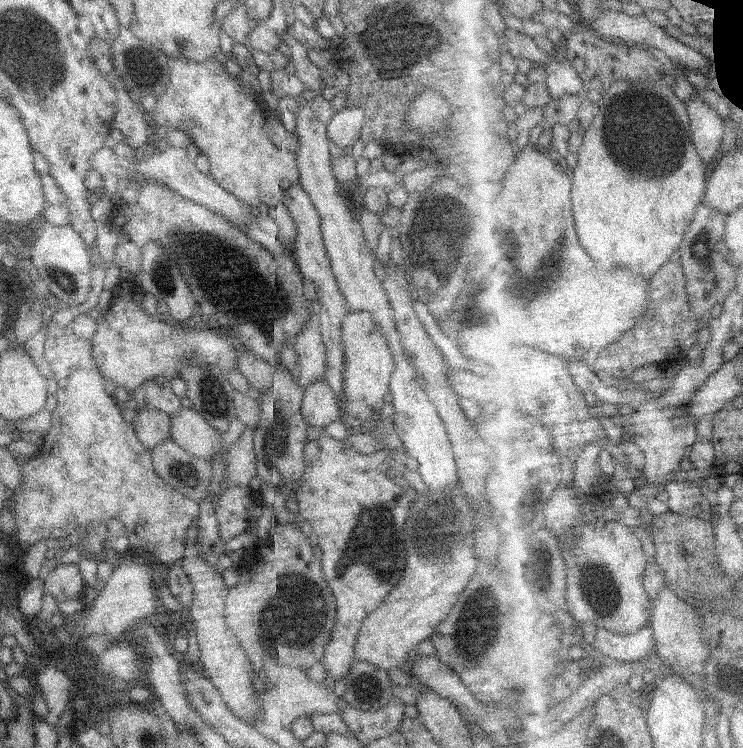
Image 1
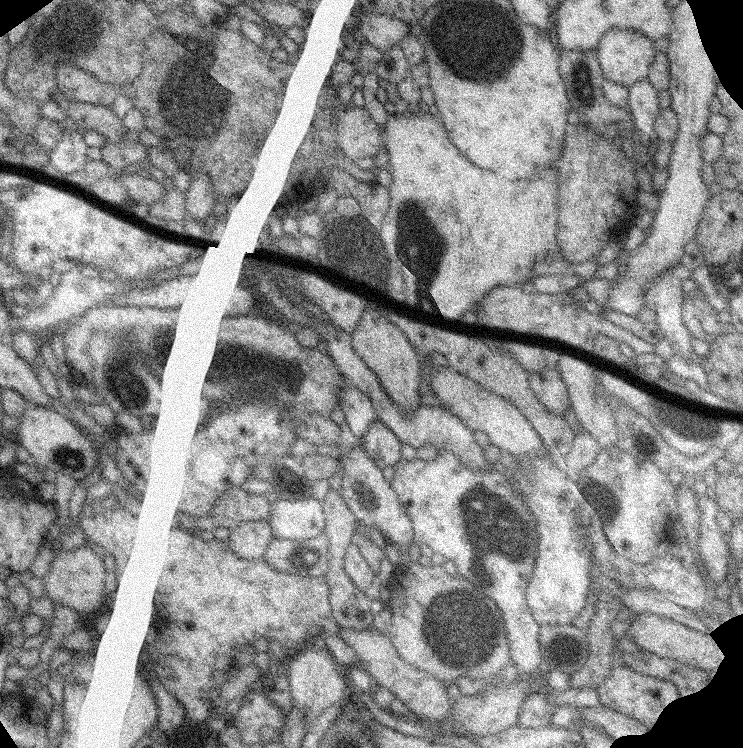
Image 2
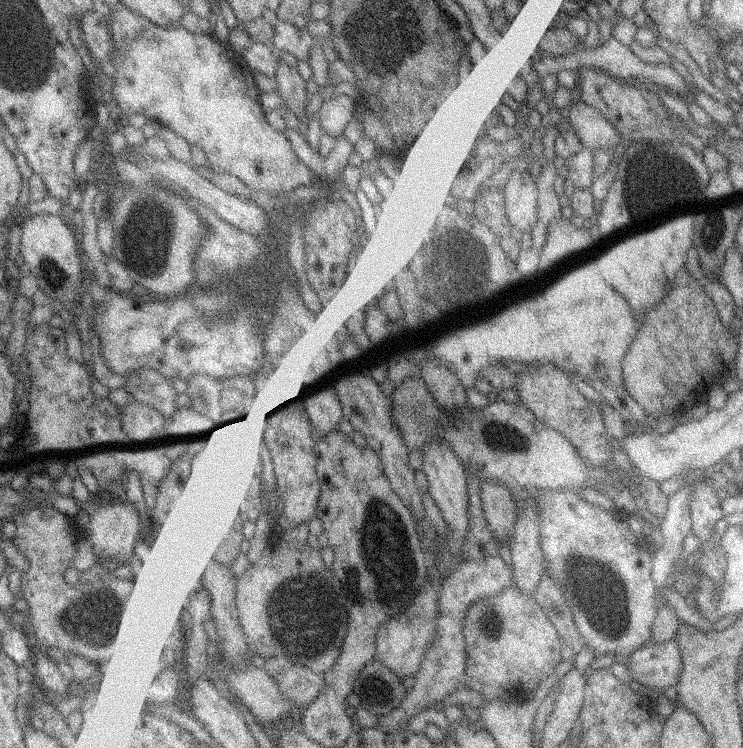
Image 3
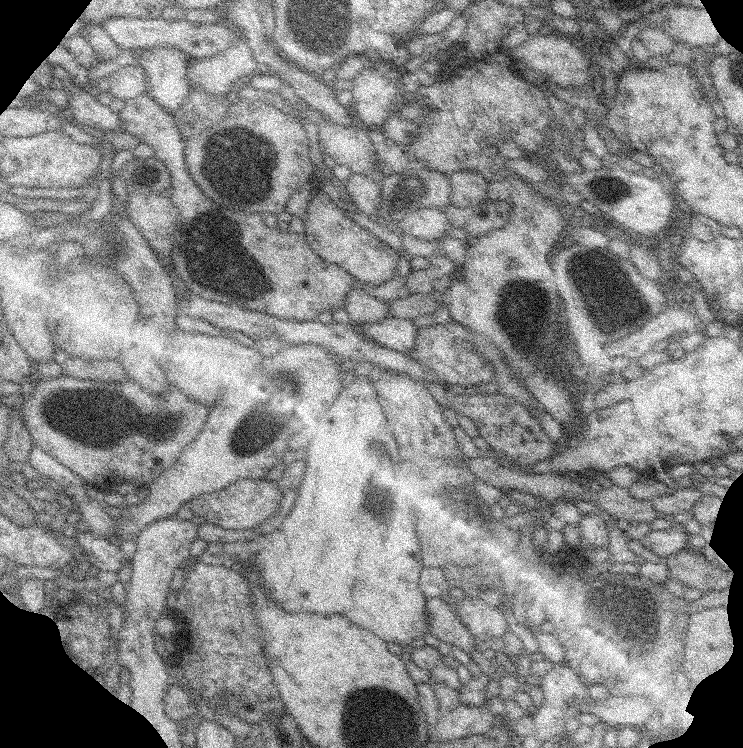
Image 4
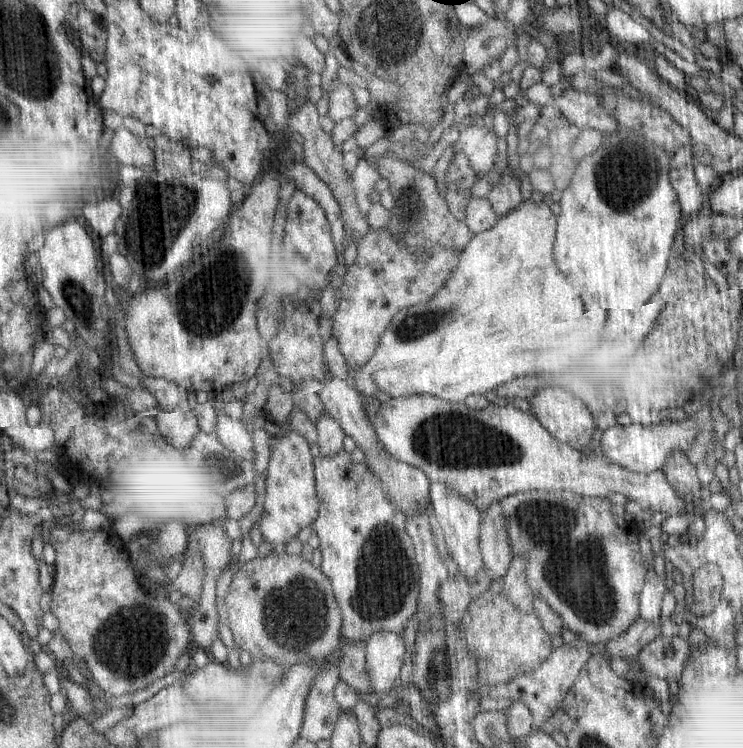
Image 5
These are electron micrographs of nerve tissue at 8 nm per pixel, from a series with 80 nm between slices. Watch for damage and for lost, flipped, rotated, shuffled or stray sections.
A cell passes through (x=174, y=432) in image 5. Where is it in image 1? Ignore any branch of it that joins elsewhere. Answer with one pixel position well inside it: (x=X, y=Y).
(x=153, y=427)

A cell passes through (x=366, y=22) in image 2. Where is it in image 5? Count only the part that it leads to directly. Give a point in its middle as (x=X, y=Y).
(x=582, y=109)

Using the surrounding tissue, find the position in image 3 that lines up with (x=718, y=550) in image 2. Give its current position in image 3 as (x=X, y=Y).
(x=562, y=732)

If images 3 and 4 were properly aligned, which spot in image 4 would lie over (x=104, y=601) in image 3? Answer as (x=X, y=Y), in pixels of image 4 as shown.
(x=325, y=34)

